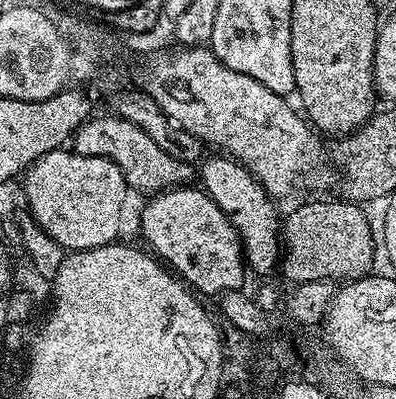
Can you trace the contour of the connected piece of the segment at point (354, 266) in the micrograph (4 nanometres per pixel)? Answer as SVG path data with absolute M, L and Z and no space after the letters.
M336 199L337 201L309 201L293 209L283 217L283 252L279 266L280 276L290 277L290 282L331 281L348 283L370 276L373 256L378 256L379 245L373 242L373 225L360 204Z

